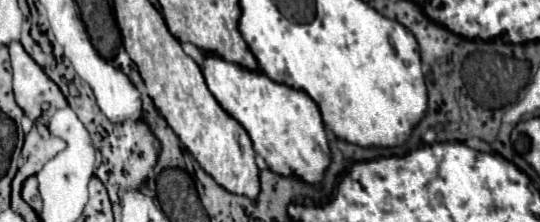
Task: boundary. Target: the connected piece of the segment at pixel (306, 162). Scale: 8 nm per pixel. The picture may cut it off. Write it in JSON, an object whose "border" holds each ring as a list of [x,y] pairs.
{"border":[[[204,52],[200,68],[214,98],[244,126],[254,150],[264,158],[272,172],[280,176],[296,174],[310,184],[322,180],[322,172],[330,162],[330,146],[320,110],[304,90],[274,82],[260,70],[248,70],[210,52]]]}

